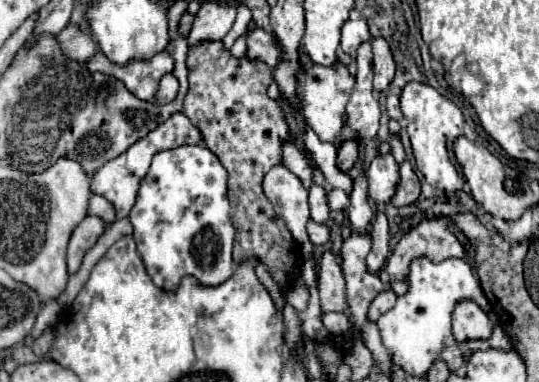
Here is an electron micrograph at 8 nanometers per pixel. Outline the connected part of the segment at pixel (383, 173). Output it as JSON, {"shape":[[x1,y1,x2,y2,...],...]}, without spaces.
{"shape":[[378,155,368,167,368,197,376,203,388,203,398,185,398,163,392,155]]}

